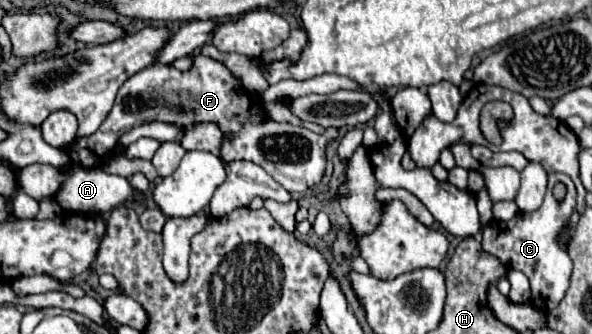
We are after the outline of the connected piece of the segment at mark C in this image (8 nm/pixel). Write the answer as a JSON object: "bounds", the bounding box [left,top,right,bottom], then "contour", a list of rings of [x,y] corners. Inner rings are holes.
{"bounds":[482,174,576,312],"contour":[[[548,174],[548,192],[544,198],[544,204],[532,212],[532,214],[516,214],[512,220],[508,222],[498,222],[492,220],[486,228],[484,228],[484,238],[482,238],[482,250],[486,254],[496,256],[504,266],[508,268],[516,268],[522,270],[528,280],[530,280],[530,302],[542,310],[542,312],[552,312],[562,298],[566,296],[566,290],[570,286],[570,274],[572,274],[572,260],[570,256],[558,246],[556,236],[558,230],[562,230],[562,226],[568,222],[572,210],[576,206],[576,188],[574,182],[566,176],[566,174]],[[556,182],[564,182],[566,184],[566,198],[564,202],[556,202],[552,196],[552,188]]]}

